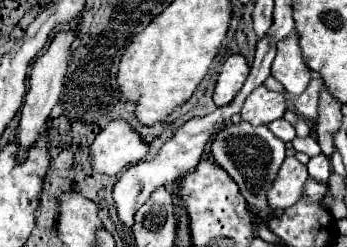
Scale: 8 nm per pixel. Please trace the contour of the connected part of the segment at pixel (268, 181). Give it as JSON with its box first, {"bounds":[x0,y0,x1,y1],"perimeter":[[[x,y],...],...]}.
{"bounds":[210,122,286,220],"perimeter":[[[238,122],[238,124],[228,124],[222,126],[212,144],[210,144],[210,154],[220,168],[228,172],[228,176],[238,184],[242,196],[250,206],[260,208],[260,218],[268,220],[270,216],[270,206],[266,200],[266,192],[272,186],[280,164],[286,158],[286,146],[282,140],[278,140],[268,126],[252,126],[250,122]]]}

